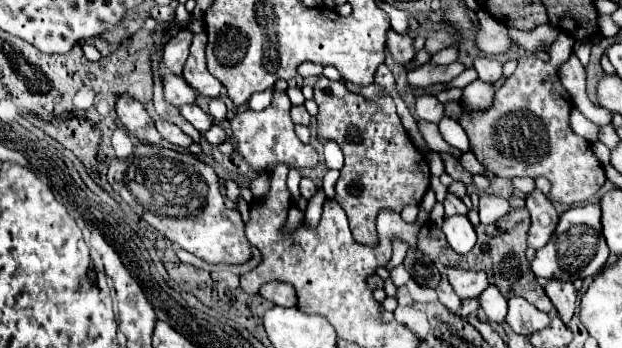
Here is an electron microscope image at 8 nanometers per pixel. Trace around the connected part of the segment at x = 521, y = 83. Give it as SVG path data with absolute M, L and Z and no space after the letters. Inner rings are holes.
M561 32L549 52L549 62L523 56L517 70L495 92L491 108L477 112L463 108L459 116L459 124L469 138L469 150L489 172L501 178L545 176L553 184L549 198L559 204L585 202L605 182L605 170L593 154L591 144L569 126L573 102L559 80L559 68L569 60L573 44L575 40Z

